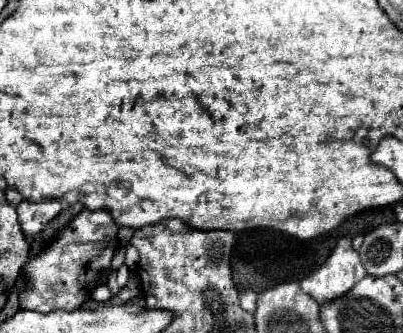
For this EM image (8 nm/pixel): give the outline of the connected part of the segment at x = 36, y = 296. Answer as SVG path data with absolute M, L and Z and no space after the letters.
M83 208L65 228L57 232L45 250L23 266L19 308L37 312L81 308L91 298L91 292L101 284L101 274L111 270L113 256L119 248L117 232L119 226L107 210L91 212Z

